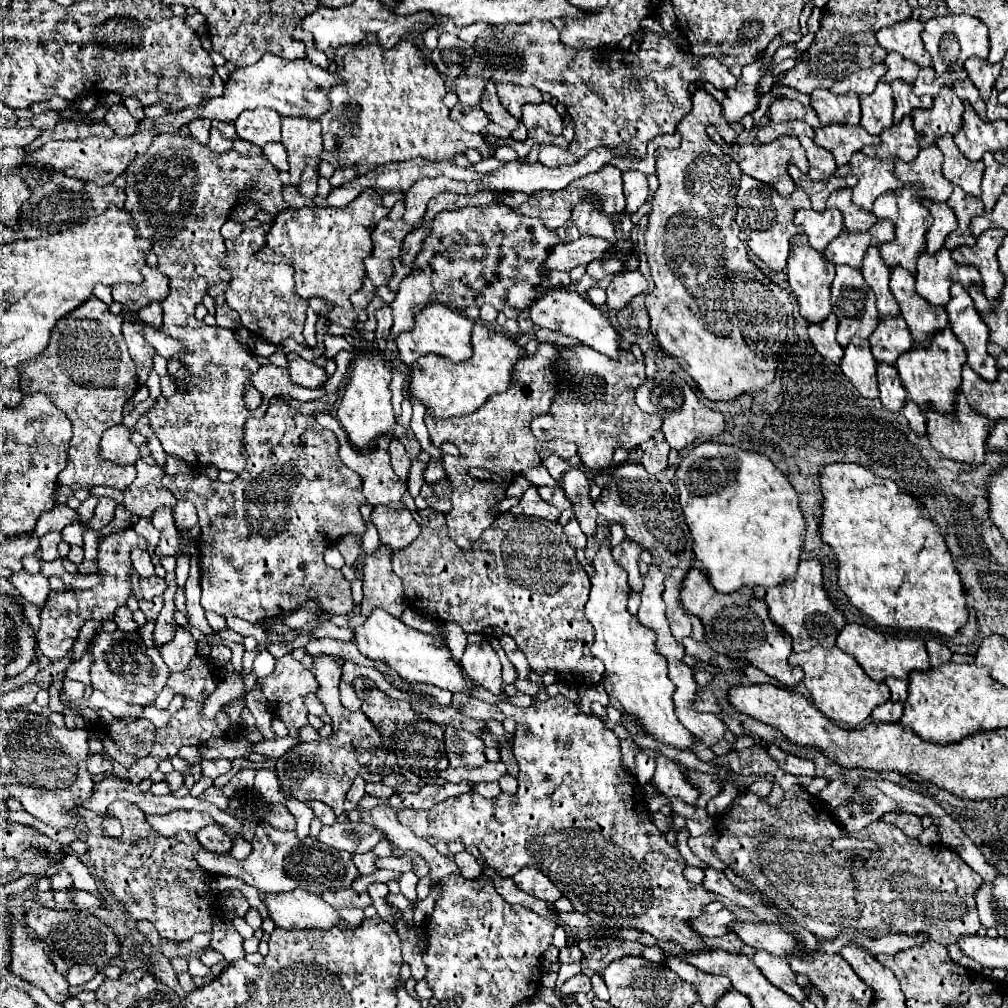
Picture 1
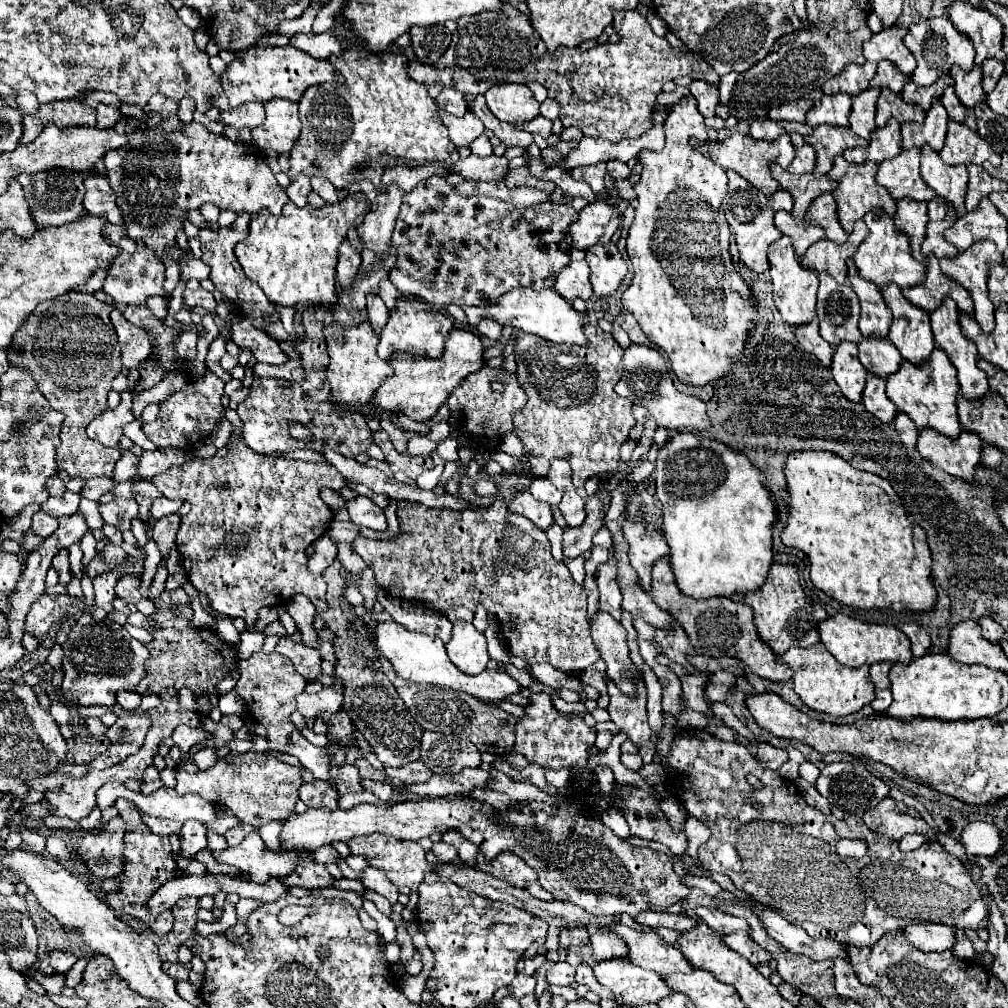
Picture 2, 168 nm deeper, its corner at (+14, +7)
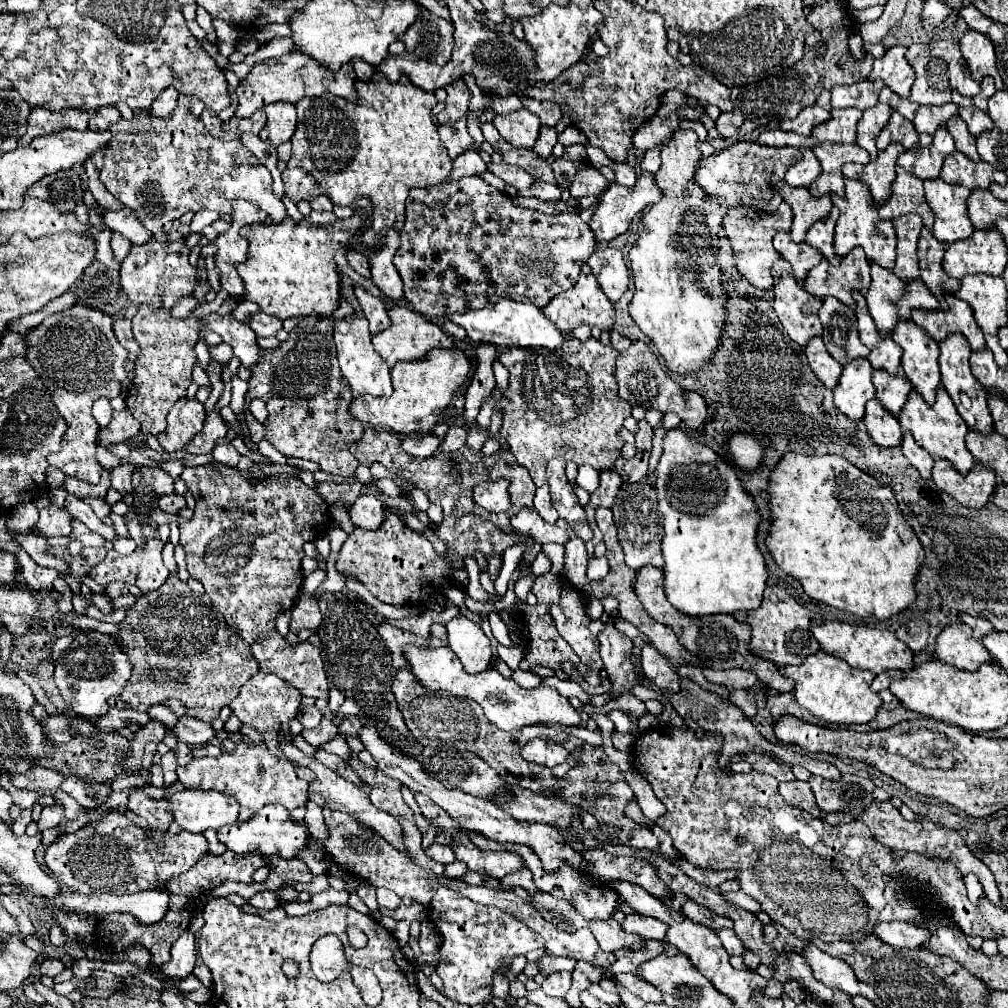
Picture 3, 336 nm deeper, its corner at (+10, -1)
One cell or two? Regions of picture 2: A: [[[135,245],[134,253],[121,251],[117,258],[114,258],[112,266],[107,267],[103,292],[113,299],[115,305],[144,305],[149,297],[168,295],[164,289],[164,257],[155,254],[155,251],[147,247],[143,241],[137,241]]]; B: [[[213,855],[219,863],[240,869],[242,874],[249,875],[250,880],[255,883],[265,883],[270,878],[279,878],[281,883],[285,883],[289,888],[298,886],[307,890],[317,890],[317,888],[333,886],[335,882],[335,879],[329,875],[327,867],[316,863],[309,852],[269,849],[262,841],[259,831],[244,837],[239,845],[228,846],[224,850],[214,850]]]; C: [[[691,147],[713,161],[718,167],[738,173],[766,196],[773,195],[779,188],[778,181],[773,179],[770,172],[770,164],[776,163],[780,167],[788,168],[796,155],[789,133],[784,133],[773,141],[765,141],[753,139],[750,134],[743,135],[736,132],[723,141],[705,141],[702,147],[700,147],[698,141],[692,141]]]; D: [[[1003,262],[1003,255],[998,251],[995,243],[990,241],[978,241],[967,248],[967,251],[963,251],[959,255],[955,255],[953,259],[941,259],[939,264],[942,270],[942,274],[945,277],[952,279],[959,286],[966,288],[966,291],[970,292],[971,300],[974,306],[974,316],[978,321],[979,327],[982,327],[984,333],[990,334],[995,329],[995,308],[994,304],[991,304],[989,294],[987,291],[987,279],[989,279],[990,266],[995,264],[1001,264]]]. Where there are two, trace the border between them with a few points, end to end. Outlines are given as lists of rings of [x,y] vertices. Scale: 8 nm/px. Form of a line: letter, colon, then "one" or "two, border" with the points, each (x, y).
A: one
B: two, border (311, 859), (303, 857), (290, 873), (280, 879)
C: one
D: one

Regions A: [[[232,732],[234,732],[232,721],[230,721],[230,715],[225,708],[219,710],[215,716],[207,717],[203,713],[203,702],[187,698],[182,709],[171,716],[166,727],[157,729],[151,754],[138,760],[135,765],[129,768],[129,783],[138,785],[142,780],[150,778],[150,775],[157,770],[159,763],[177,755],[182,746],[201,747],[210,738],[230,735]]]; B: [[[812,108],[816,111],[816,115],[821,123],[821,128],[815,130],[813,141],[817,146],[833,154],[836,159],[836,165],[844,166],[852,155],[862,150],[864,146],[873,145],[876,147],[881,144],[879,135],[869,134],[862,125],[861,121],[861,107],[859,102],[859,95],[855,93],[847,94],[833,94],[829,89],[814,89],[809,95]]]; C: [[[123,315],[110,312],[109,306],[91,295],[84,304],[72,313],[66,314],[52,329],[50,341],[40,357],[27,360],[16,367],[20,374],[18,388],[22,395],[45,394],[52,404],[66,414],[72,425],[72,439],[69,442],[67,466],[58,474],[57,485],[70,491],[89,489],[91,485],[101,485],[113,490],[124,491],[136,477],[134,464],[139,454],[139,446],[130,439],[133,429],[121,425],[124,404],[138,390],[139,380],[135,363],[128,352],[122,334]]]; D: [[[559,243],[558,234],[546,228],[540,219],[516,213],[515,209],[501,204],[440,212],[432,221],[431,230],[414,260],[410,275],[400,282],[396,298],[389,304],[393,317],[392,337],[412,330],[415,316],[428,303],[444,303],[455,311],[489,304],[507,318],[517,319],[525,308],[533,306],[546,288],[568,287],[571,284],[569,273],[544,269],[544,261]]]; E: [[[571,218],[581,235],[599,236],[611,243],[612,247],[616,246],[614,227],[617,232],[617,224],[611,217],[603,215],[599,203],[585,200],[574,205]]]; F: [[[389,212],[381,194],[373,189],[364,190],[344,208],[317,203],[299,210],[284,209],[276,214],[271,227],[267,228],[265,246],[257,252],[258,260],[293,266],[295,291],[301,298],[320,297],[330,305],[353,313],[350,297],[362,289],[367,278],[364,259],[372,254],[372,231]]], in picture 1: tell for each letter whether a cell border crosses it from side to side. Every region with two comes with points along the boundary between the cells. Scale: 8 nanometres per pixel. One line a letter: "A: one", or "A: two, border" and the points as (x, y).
A: one
B: two, border (821, 125), (832, 122), (859, 125)
C: two, border (120, 424), (111, 425), (102, 434), (99, 439), (98, 453), (114, 463), (132, 465)
D: one
E: one
F: one

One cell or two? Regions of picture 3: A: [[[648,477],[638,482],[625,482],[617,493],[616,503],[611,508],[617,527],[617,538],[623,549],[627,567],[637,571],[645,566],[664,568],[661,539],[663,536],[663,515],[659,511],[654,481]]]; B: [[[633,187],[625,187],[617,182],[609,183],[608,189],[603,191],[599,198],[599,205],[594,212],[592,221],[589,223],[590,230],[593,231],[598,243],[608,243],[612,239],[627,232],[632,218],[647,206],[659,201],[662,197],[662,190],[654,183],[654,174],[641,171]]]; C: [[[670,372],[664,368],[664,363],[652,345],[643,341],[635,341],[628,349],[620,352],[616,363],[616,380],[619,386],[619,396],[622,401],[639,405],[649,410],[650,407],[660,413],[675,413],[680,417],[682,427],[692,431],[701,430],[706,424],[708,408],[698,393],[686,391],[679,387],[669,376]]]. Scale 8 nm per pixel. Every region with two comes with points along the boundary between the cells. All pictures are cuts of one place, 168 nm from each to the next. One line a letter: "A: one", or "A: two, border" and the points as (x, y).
A: one
B: one
C: one

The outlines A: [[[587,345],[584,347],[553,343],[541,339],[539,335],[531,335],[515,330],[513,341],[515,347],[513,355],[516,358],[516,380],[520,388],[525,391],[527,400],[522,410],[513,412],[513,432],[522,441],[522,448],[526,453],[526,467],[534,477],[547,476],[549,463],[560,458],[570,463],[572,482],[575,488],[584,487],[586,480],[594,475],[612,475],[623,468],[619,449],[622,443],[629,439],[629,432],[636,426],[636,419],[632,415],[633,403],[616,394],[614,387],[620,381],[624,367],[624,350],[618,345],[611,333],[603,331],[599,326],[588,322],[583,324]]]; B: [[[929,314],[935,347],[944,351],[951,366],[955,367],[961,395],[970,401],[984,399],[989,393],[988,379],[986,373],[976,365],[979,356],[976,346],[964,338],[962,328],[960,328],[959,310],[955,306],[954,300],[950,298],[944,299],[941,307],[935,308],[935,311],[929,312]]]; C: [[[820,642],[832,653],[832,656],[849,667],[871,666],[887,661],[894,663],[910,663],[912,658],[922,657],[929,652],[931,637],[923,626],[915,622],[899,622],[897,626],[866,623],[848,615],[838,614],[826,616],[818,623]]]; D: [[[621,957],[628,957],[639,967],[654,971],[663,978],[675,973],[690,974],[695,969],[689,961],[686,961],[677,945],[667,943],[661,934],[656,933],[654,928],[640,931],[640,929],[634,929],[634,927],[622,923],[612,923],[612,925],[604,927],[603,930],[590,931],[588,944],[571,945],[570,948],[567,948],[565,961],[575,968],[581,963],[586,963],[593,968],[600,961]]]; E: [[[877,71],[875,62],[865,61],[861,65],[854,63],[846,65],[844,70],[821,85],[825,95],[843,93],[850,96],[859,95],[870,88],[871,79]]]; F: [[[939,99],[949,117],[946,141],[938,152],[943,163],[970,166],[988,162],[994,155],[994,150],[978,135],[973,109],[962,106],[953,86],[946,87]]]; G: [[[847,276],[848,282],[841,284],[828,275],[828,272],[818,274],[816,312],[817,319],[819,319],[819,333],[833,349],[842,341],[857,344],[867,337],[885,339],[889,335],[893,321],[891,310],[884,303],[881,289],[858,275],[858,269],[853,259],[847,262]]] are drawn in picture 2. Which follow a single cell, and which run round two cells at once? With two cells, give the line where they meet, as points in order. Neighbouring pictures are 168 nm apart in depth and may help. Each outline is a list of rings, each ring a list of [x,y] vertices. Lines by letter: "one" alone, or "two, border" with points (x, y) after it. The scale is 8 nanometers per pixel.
A: one
B: one
C: two, border (896, 626), (908, 639), (913, 657)
D: two, border (603, 930), (614, 932), (623, 941), (627, 949), (627, 956)
E: one
F: two, border (949, 120), (961, 122), (976, 131)
G: two, border (848, 281), (858, 299), (860, 307), (858, 328), (864, 337)

